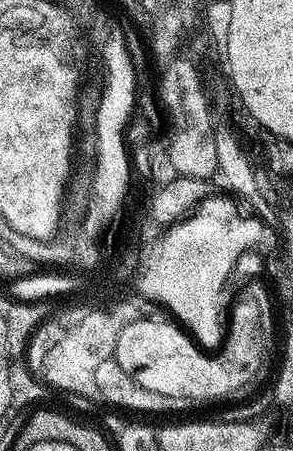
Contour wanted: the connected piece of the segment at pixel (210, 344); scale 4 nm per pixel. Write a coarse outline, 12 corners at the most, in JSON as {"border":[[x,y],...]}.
{"border":[[226,195],[169,226],[142,289],[196,343],[226,339],[224,277],[261,220]]}

